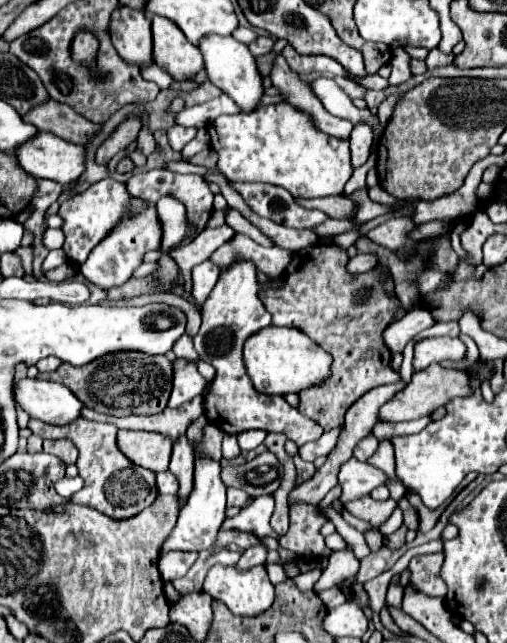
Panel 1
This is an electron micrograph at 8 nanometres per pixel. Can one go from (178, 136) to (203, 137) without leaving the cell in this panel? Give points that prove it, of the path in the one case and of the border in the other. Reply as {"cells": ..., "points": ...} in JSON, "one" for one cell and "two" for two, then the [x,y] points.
{"cells":"two","points":[[181,152],[181,150],[183,150],[183,148],[196,136],[198,129]]}

